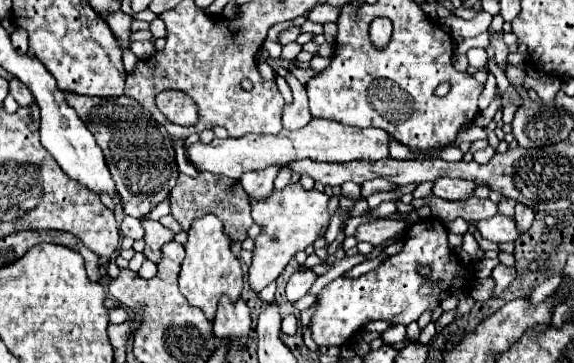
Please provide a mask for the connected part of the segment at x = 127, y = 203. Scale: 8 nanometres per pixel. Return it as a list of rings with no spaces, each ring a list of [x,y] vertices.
[[[121,95],[99,99],[91,97],[93,119],[89,119],[89,131],[95,135],[97,145],[103,149],[105,161],[113,175],[123,211],[129,217],[145,217],[151,209],[161,203],[177,183],[177,163],[171,137],[167,129],[135,99]]]

